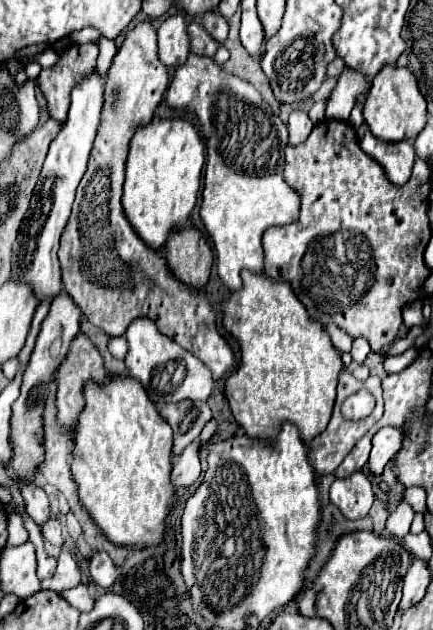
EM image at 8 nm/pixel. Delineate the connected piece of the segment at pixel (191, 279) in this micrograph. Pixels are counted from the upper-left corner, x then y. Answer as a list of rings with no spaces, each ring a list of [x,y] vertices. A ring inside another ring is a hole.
[[[196,228],[174,232],[164,248],[168,272],[190,288],[204,288],[210,280],[212,252]]]

